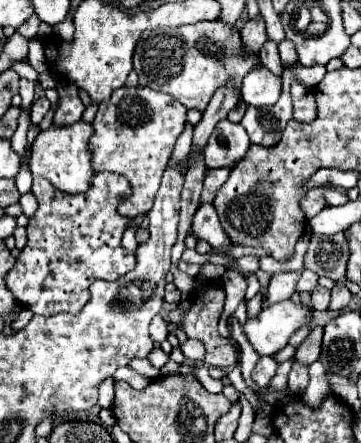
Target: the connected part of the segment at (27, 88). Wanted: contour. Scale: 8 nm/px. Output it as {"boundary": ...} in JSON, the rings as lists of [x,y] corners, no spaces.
{"boundary":[[[20,78],[20,96],[22,96],[22,108],[30,114],[30,108],[32,108],[32,102],[34,102],[34,88],[36,84],[26,80],[26,78]]]}

